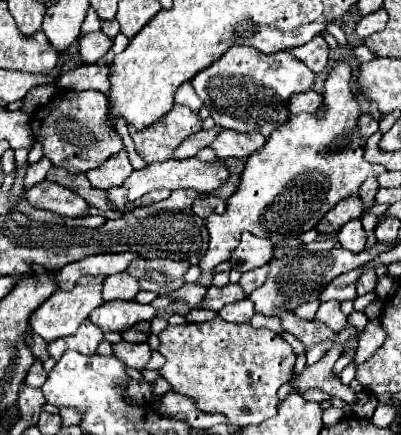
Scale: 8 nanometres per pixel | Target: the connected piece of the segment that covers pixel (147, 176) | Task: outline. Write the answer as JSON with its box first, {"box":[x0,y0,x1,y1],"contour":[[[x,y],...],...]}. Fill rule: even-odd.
{"box":[107,158,229,208],"contour":[[[185,158],[185,160],[165,160],[165,162],[155,162],[149,164],[141,170],[133,170],[133,174],[125,180],[125,184],[115,186],[113,190],[107,192],[107,200],[113,208],[123,208],[129,202],[135,202],[137,198],[141,198],[147,192],[159,190],[159,188],[167,188],[167,190],[177,190],[177,188],[193,188],[197,192],[213,192],[217,190],[225,180],[227,180],[229,172],[225,170],[223,164],[219,164],[219,160],[215,162],[199,162],[197,158]]]}

